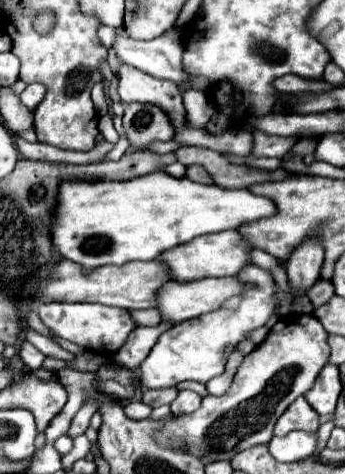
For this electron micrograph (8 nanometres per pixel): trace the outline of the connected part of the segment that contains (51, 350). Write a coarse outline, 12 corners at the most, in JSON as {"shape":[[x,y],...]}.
{"shape":[[32,331],[26,333],[36,349],[46,357],[72,361],[72,353],[64,351],[52,339]]}

